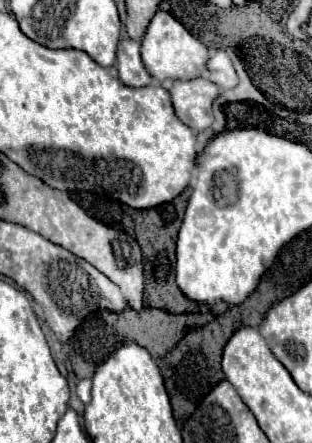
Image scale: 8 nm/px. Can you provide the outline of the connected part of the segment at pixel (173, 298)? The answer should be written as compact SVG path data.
M185 191L183 195L179 195L177 199L173 199L167 207L169 207L169 227L165 225L163 217L159 221L157 217L157 209L149 209L149 211L137 211L137 209L127 209L127 213L131 215L133 223L135 223L135 237L141 245L143 251L143 267L145 267L145 297L143 303L147 307L159 307L167 313L195 313L197 305L191 303L177 287L175 283L175 241L177 241L177 233L183 221L183 213L185 213L185 205L189 201L189 191Z

